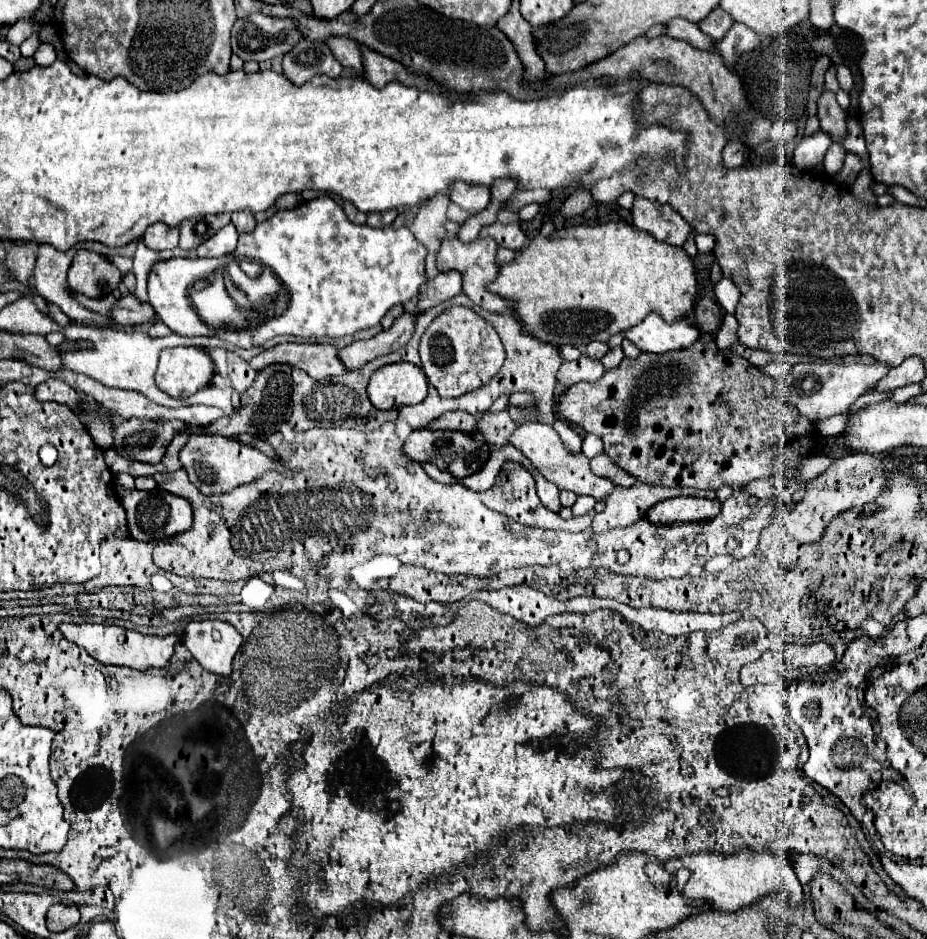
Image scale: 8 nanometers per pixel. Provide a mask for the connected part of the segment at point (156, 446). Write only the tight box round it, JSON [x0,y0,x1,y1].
[113,418,177,464]

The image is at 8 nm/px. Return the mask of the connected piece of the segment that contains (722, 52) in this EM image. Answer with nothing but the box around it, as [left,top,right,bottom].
[715,22,759,70]

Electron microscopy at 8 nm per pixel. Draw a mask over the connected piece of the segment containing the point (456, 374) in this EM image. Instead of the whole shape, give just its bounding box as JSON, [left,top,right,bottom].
[419,306,505,398]

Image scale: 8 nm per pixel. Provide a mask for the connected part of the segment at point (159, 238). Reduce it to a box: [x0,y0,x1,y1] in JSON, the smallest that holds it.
[143,222,179,252]

